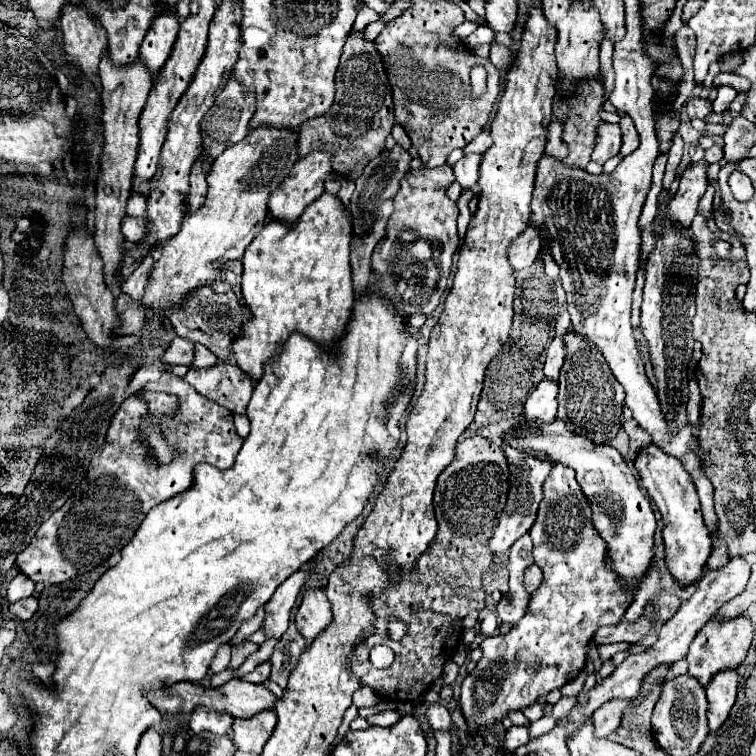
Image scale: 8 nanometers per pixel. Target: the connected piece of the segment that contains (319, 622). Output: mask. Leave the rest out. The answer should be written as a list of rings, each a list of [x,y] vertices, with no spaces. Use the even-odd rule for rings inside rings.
[[[322,589],[306,591],[296,613],[296,627],[308,641],[316,639],[332,623],[330,601]]]

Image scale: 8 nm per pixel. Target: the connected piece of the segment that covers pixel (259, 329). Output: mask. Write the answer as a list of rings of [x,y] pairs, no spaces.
[[[322,193],[310,203],[298,223],[270,219],[262,227],[242,257],[242,295],[252,313],[252,321],[244,325],[244,335],[232,347],[242,371],[260,379],[264,363],[274,357],[292,331],[300,331],[322,345],[340,339],[354,305],[350,241],[350,211],[330,193]]]

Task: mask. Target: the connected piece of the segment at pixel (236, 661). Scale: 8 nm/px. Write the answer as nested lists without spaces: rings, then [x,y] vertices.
[[[244,641],[244,643],[240,643],[238,647],[232,647],[230,667],[232,667],[232,669],[238,669],[250,653],[258,651],[258,647],[260,647],[260,645],[256,645],[256,643],[252,643],[252,641]]]

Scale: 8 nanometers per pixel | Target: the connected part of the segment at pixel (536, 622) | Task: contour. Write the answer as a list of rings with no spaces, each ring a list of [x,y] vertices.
[[[556,463],[554,471],[544,483],[544,499],[540,501],[538,517],[530,529],[534,541],[534,563],[544,571],[542,585],[532,593],[526,615],[510,629],[506,635],[486,637],[480,643],[482,659],[476,663],[474,671],[462,681],[460,709],[466,717],[468,731],[476,733],[478,725],[492,727],[512,709],[524,709],[540,695],[548,695],[552,689],[560,689],[564,683],[576,679],[586,665],[586,651],[600,627],[620,623],[622,615],[634,601],[634,591],[626,589],[618,579],[616,571],[608,569],[608,547],[598,535],[592,523],[592,507],[588,497],[578,487],[576,475],[570,467]]]

